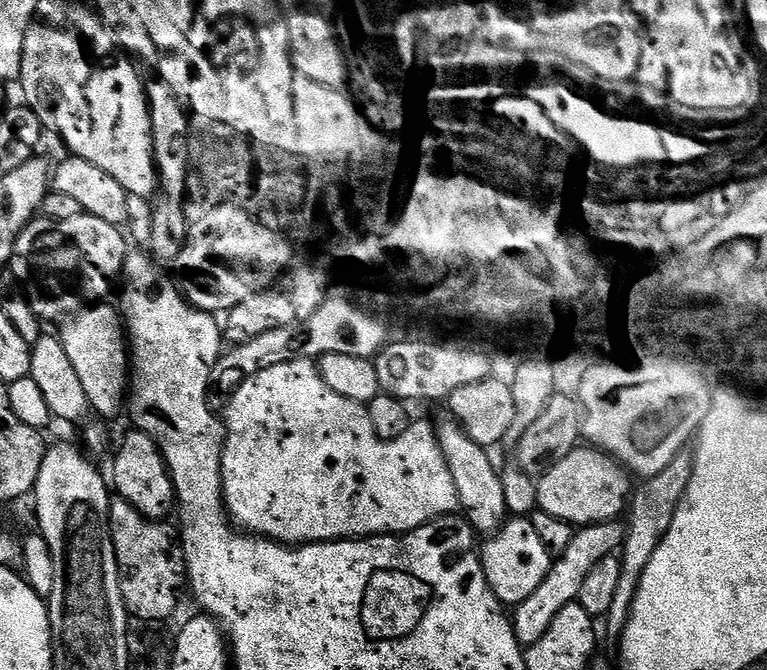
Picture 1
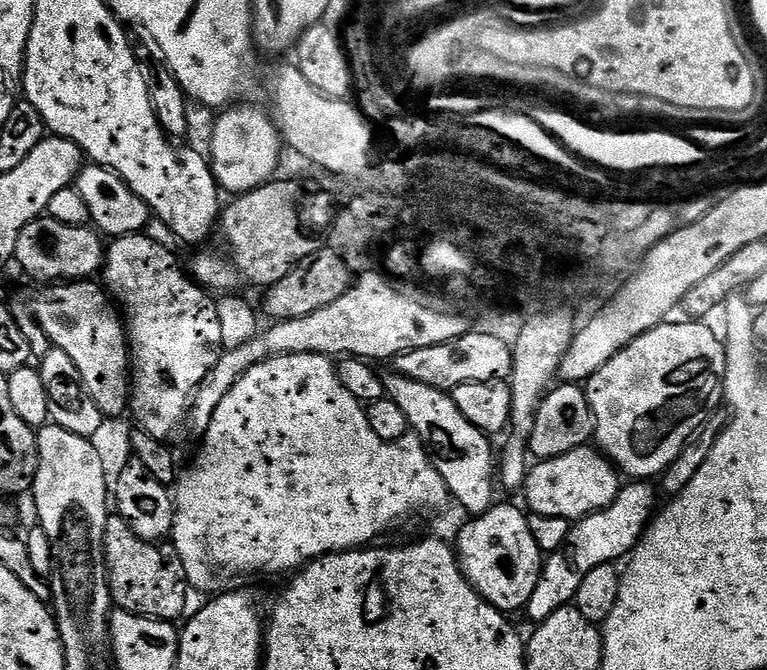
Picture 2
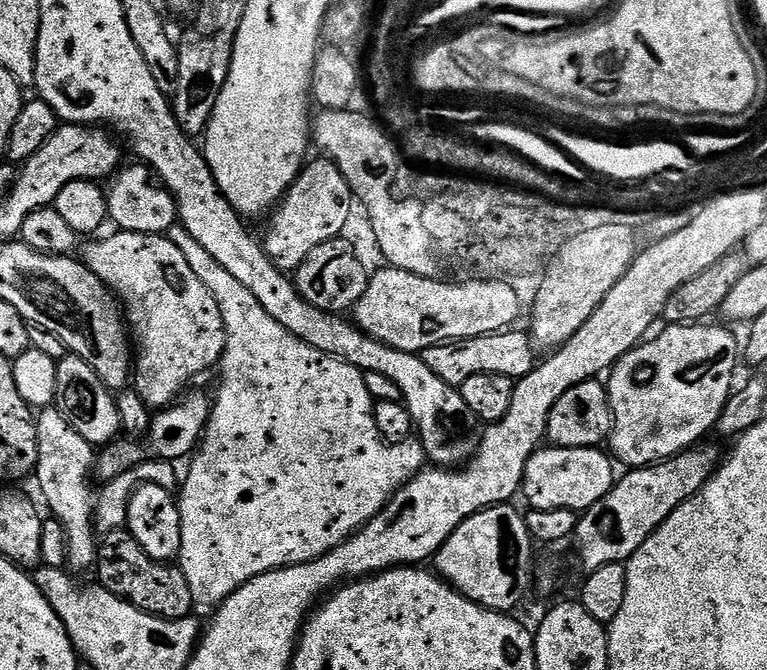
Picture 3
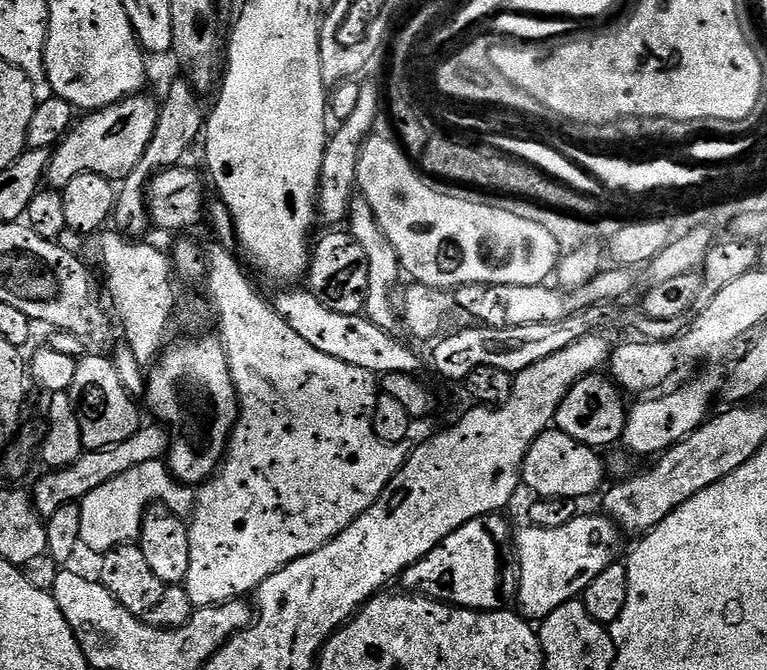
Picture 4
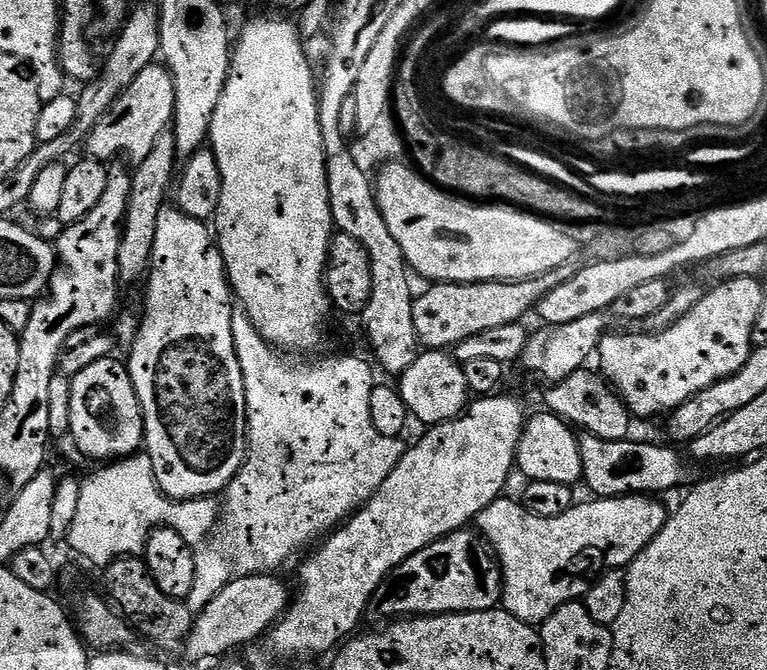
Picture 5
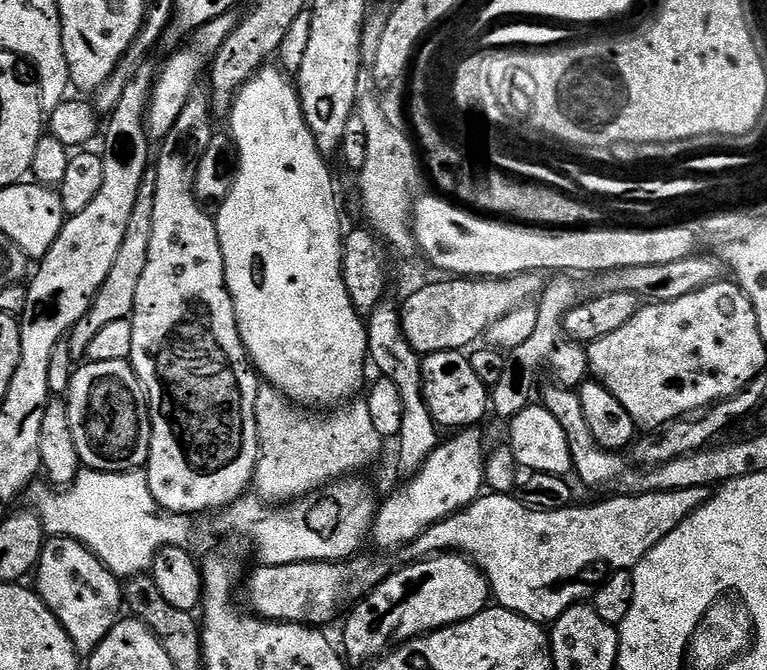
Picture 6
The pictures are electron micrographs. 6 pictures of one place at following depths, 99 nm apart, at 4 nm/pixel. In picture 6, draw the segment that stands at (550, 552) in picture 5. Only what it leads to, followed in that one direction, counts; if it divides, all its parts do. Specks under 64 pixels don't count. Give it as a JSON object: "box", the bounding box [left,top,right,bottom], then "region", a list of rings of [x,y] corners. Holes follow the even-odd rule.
{"box":[399,488,712,626],"region":[[[711,488],[670,490],[669,492],[645,492],[639,494],[616,494],[613,500],[600,500],[597,504],[584,504],[581,508],[569,506],[553,512],[539,512],[527,508],[524,501],[512,494],[482,494],[461,512],[439,520],[430,526],[417,540],[399,549],[401,565],[415,564],[433,554],[453,551],[473,560],[484,571],[495,603],[499,607],[517,612],[530,622],[541,626],[551,625],[566,610],[595,596],[597,586],[604,583],[611,572],[635,568],[642,559],[670,530],[690,518],[712,498]]]}

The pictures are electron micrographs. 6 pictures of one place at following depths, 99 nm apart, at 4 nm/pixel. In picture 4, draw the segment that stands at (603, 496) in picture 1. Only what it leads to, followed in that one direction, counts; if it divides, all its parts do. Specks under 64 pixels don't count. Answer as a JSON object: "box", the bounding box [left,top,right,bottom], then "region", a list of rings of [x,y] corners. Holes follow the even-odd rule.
{"box":[522,430,606,502],"region":[[[559,430],[543,432],[530,446],[524,459],[522,484],[525,489],[536,492],[537,497],[566,498],[577,502],[591,492],[601,491],[600,483],[606,480],[606,464],[601,453],[588,448],[582,442],[570,438]]]}

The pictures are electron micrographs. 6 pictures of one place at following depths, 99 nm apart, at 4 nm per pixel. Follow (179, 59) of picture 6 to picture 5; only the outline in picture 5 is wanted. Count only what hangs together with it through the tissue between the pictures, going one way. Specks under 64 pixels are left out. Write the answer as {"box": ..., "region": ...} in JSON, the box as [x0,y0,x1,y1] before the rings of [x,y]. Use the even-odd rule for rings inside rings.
{"box":[86,62,176,165],"region":[[[154,62],[130,82],[127,90],[102,114],[102,120],[94,126],[86,141],[87,155],[101,162],[113,162],[119,156],[129,156],[138,165],[150,154],[158,134],[169,131],[176,114],[176,91],[172,74],[163,63]]]}

